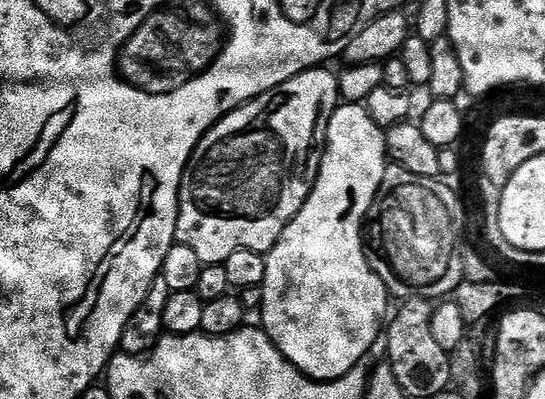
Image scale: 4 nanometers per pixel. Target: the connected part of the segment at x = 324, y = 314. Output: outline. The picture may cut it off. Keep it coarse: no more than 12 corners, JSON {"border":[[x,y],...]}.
{"border":[[366,105],[265,256],[262,329],[314,382],[373,348],[363,228],[388,165]]}

